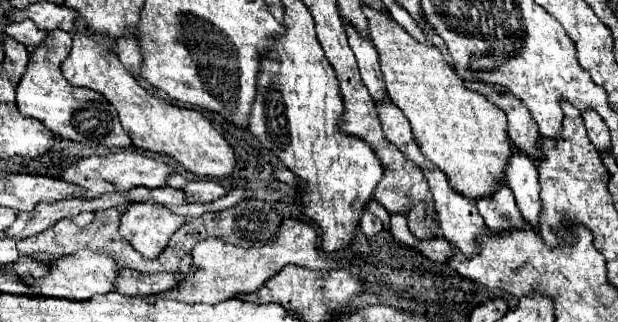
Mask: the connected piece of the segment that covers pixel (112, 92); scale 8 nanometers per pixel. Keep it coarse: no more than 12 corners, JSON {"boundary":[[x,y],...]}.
{"boundary":[[74,34],[62,72],[116,108],[134,146],[196,176],[234,170],[202,112],[144,90],[96,36]]}

